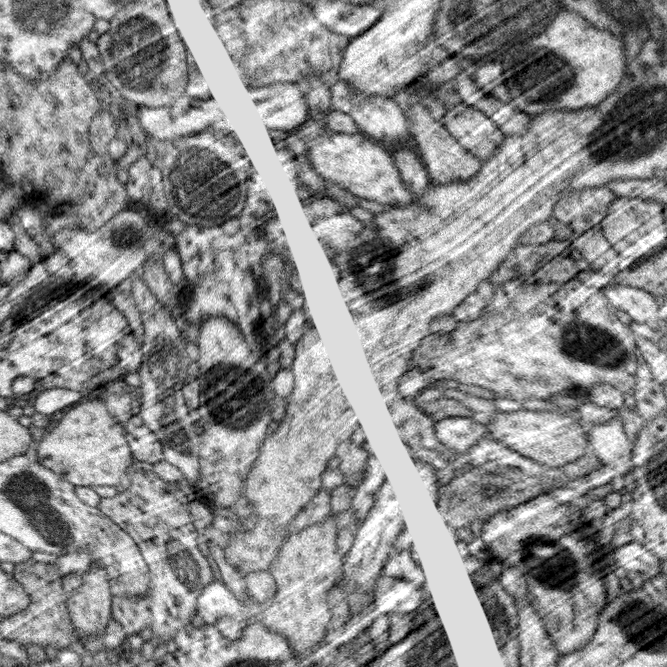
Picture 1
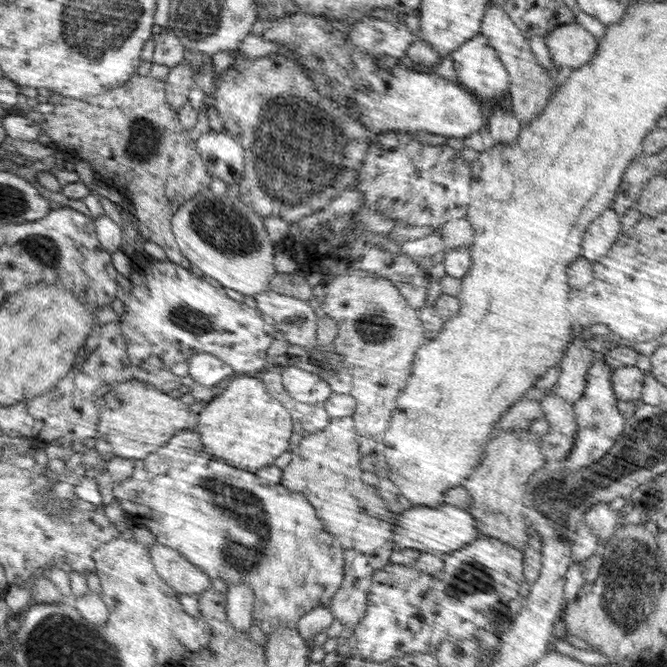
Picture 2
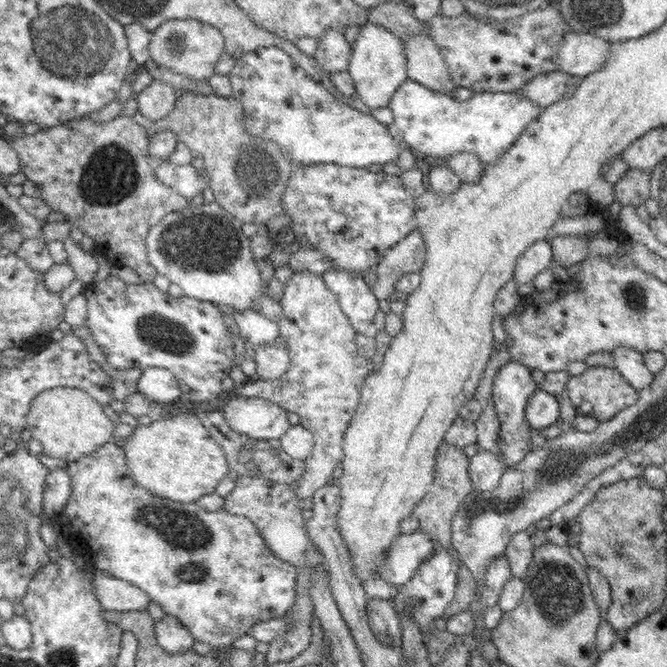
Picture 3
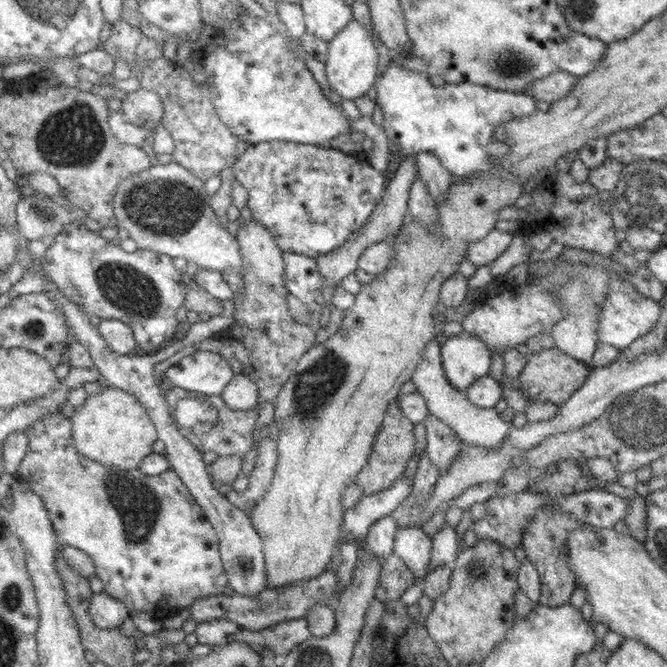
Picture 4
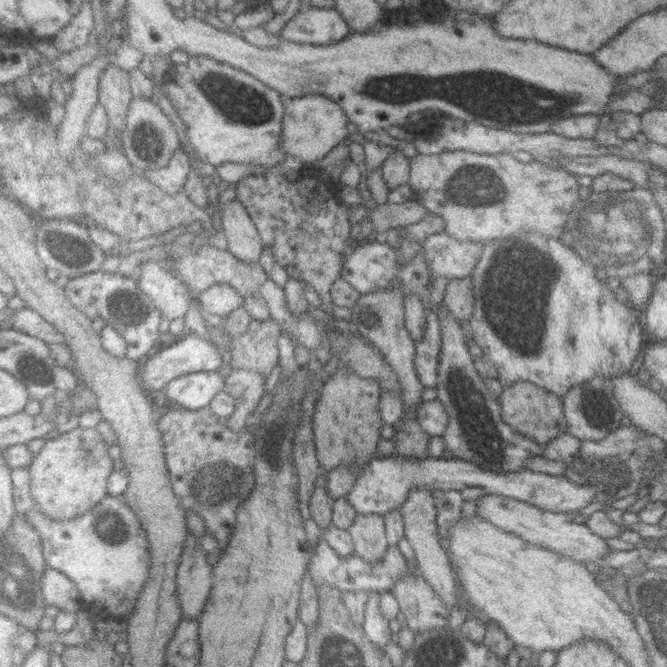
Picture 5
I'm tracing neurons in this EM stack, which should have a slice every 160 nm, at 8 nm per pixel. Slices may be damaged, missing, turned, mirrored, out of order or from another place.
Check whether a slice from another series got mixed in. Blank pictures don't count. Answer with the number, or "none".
none

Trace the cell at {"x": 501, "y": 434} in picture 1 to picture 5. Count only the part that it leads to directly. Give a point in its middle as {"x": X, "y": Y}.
{"x": 535, "y": 415}

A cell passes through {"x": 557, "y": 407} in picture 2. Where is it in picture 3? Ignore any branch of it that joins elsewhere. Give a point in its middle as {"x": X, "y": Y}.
{"x": 485, "y": 469}

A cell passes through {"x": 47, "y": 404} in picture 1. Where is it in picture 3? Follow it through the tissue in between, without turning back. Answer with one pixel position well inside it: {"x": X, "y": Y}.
{"x": 159, "y": 385}

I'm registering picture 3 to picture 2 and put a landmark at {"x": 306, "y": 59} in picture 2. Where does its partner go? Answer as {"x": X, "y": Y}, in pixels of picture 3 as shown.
{"x": 264, "y": 99}

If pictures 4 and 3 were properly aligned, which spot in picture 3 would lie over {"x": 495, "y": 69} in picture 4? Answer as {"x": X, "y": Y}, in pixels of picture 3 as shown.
{"x": 519, "y": 79}

